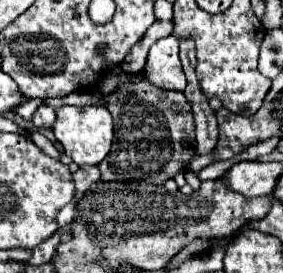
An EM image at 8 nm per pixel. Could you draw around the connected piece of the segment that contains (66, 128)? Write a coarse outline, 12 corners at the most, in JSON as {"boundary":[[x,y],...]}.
{"boundary":[[64,106],[52,130],[78,166],[106,158],[106,106]]}

